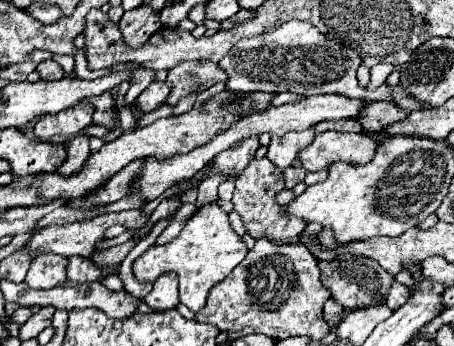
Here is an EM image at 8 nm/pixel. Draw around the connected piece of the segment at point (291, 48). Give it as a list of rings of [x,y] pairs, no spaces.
[[[290,20],[290,22],[284,22],[282,26],[278,26],[278,28],[274,30],[274,32],[268,32],[268,34],[260,34],[260,36],[254,36],[254,38],[244,38],[244,40],[240,40],[240,42],[238,42],[238,44],[236,44],[236,46],[234,46],[234,48],[232,48],[232,50],[230,50],[230,52],[228,52],[228,54],[226,54],[226,56],[224,56],[222,60],[220,60],[220,66],[222,66],[222,68],[224,68],[224,72],[228,74],[228,82],[226,82],[226,86],[228,86],[228,90],[232,90],[232,92],[258,92],[258,90],[260,90],[260,92],[276,92],[276,94],[280,94],[280,92],[294,92],[294,94],[300,94],[300,96],[314,96],[314,94],[342,94],[342,96],[348,96],[348,98],[358,98],[362,100],[384,100],[384,101],[391,102],[397,106],[391,94],[388,93],[389,86],[386,83],[378,87],[376,91],[368,91],[358,86],[358,80],[356,80],[356,68],[358,68],[360,64],[362,64],[362,60],[360,60],[360,56],[358,56],[358,54],[356,54],[356,52],[354,52],[352,48],[346,48],[346,46],[340,46],[340,44],[336,44],[336,42],[332,42],[332,40],[328,40],[328,38],[326,38],[326,36],[324,36],[324,34],[322,34],[322,32],[320,32],[320,30],[316,28],[316,26],[312,26],[310,22],[302,22],[302,20]]]

